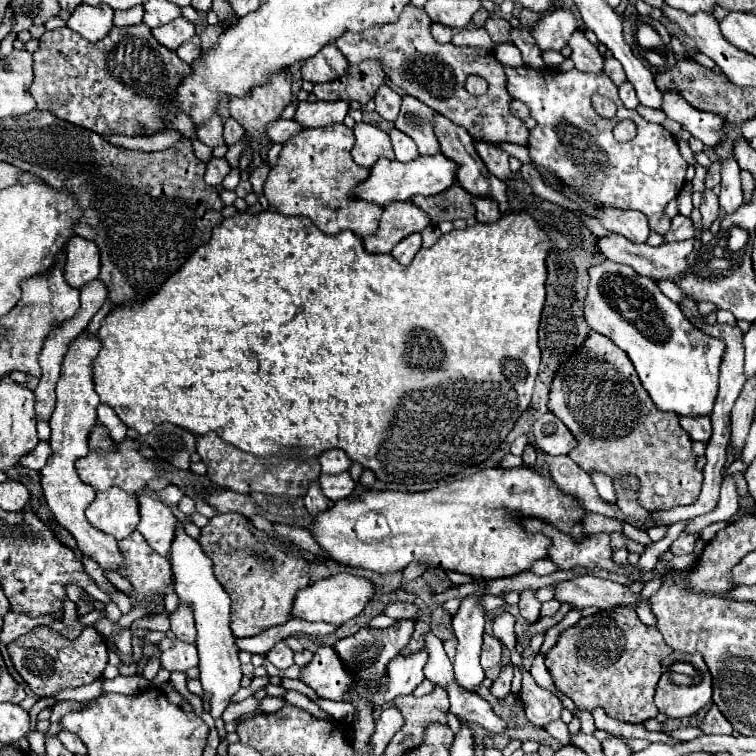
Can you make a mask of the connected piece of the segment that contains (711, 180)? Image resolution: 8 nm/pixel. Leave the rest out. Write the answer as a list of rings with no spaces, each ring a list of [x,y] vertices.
[[[715,160],[711,162],[709,170],[707,170],[707,180],[705,180],[705,186],[707,188],[713,188],[721,182],[721,160]]]

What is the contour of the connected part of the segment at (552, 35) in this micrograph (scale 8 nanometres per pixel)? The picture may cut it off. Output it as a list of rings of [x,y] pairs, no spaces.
[[[559,8],[547,16],[543,16],[535,28],[531,28],[533,38],[537,40],[537,46],[545,50],[561,50],[567,46],[571,34],[577,30],[577,20],[571,10]]]

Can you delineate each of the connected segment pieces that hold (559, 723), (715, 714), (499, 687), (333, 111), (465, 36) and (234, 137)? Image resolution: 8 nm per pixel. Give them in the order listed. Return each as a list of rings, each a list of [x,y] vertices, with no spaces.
[[[561,719],[546,724],[544,729],[551,734],[551,736],[558,739],[563,745],[572,743],[568,726]]]
[[[715,704],[711,706],[711,710],[705,714],[701,726],[699,726],[705,734],[733,734],[733,726],[729,724],[729,720],[719,712],[719,708],[715,708]]]
[[[505,664],[505,666],[501,668],[499,678],[497,678],[497,680],[493,682],[493,686],[491,686],[493,696],[499,698],[499,700],[503,700],[503,698],[511,692],[511,680],[513,680],[513,664]]]
[[[337,100],[337,102],[299,102],[295,120],[305,128],[325,128],[333,124],[341,124],[345,114],[349,110],[349,102]]]
[[[469,28],[469,30],[459,30],[453,34],[453,42],[457,46],[479,46],[479,48],[487,48],[493,50],[495,42],[489,38],[485,28]]]
[[[229,118],[229,120],[225,122],[225,132],[223,132],[223,136],[225,136],[225,146],[233,146],[233,144],[237,144],[237,142],[243,138],[243,128],[239,126],[237,120]]]

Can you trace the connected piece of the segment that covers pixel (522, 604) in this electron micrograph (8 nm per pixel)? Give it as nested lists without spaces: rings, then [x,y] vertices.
[[[523,590],[519,594],[519,610],[521,610],[521,616],[529,622],[537,622],[539,620],[539,608],[541,608],[541,602],[535,598],[535,590]]]

